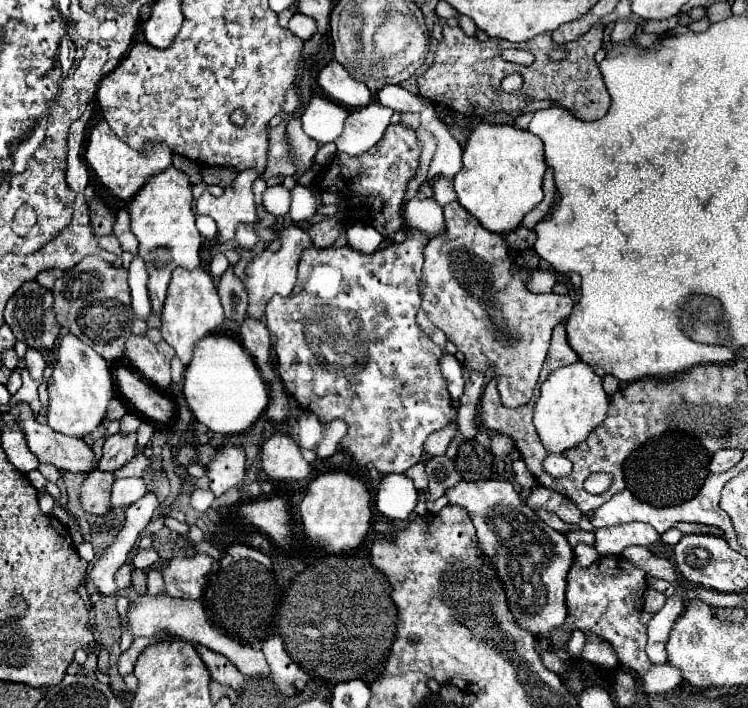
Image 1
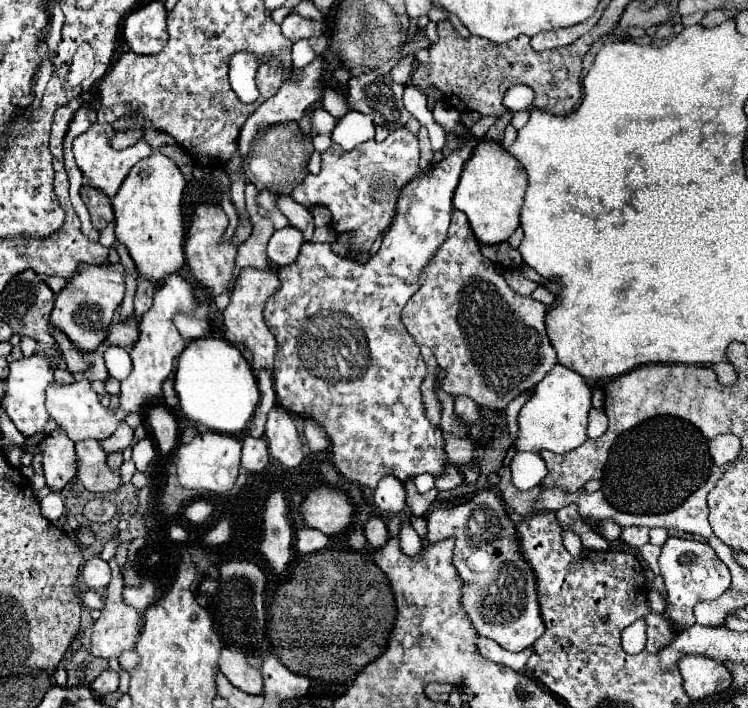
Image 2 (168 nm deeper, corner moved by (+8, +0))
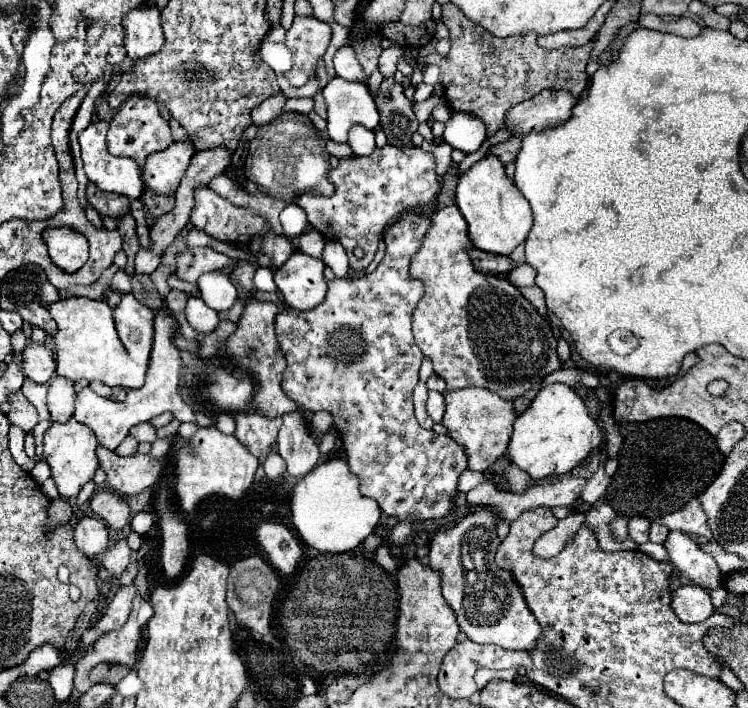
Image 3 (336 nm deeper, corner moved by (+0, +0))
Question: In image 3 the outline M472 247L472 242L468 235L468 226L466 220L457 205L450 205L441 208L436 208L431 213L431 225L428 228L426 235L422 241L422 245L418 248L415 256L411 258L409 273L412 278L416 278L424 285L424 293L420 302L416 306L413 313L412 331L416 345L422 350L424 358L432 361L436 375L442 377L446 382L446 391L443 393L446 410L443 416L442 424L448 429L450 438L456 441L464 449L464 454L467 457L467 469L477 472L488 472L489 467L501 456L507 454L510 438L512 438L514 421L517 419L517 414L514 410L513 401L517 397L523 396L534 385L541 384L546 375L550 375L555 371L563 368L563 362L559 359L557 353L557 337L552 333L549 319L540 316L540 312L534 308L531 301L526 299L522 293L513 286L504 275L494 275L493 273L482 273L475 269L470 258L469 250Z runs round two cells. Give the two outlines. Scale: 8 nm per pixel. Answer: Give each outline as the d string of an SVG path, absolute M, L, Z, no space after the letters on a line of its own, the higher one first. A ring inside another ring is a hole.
M454 204L436 208L432 211L431 225L429 226L426 235L424 235L422 245L418 248L415 256L412 256L409 269L412 278L416 278L424 285L423 297L420 299L420 302L418 302L413 313L412 331L414 340L416 341L416 345L422 350L424 358L428 358L432 361L436 375L444 379L448 391L466 387L484 387L489 391L493 391L493 393L500 395L503 399L509 399L509 401L513 402L517 397L521 397L528 392L534 385L541 384L546 375L550 375L563 368L563 362L559 359L557 353L557 337L552 333L553 331L549 319L540 316L540 312L534 308L531 301L526 299L526 297L520 293L517 286L513 286L513 284L507 281L507 278L504 275L482 273L475 269L469 254L471 247L472 242L468 235L467 223L457 205Z
M466 387L443 393L446 410L442 424L448 429L450 438L464 449L467 457L467 469L488 472L489 467L501 456L507 454L512 438L514 421L517 414L509 399L489 391L484 387Z

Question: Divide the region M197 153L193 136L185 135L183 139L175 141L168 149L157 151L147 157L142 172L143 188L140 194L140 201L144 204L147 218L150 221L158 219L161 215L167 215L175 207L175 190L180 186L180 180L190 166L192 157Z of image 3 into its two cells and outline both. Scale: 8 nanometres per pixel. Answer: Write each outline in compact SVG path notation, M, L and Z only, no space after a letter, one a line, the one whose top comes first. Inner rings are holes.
M189 134L175 141L168 149L152 153L144 164L143 184L153 193L173 194L196 153L194 138Z
M143 184L142 193L139 197L146 209L147 218L150 221L158 219L161 215L167 215L175 207L175 194L157 194Z

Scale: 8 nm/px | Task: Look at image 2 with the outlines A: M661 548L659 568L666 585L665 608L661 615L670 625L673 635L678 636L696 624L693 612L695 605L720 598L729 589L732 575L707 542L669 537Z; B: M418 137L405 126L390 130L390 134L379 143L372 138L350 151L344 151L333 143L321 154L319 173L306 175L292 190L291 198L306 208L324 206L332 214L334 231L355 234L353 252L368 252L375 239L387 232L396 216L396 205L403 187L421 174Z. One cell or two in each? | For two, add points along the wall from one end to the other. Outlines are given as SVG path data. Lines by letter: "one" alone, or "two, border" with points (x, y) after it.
A: one
B: one

